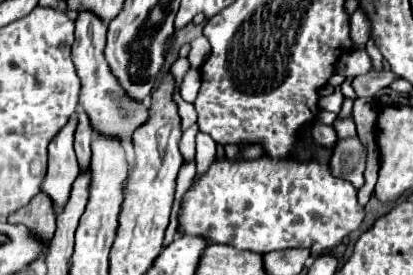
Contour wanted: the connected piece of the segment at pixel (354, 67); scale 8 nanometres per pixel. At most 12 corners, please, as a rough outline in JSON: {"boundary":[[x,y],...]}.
{"boundary":[[365,51],[343,53],[335,73],[357,77],[371,69]]}

